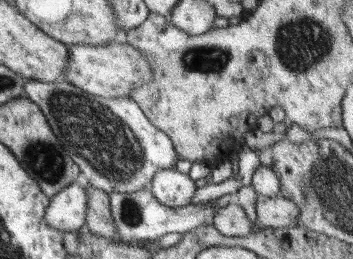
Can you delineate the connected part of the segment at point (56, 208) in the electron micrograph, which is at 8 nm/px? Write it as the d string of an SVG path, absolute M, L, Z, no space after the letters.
M78 183L65 187L51 197L45 215L46 223L57 230L80 231L86 223L87 197L87 189Z

